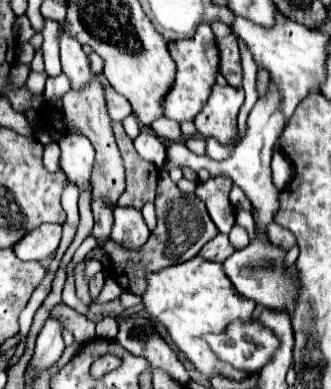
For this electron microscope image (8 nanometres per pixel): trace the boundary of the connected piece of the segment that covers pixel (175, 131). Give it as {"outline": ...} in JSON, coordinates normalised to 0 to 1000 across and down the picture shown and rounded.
{"outline":[[[505,301],[468,306],[468,316],[456,316],[456,332],[462,332],[480,352],[492,352],[492,357],[505,357],[505,362],[541,362],[541,357],[553,357],[553,352],[547,352],[547,332],[541,332],[541,316],[529,316],[529,311],[505,306]]]}

